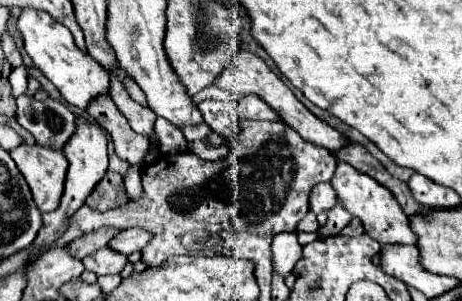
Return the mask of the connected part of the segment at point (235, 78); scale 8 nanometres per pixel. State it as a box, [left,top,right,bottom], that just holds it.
[216,49,348,153]

